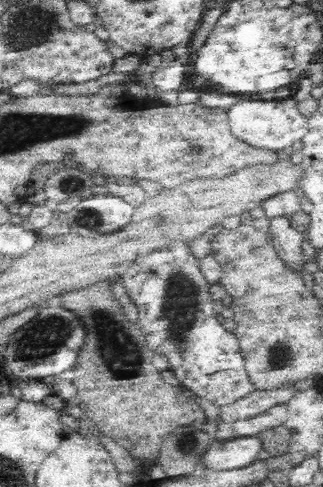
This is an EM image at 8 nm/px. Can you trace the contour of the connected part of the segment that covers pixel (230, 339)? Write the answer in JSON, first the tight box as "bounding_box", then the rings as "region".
{"bounding_box":[121,243,255,405],"region":[[[170,243],[157,248],[149,255],[136,259],[121,275],[128,297],[134,301],[139,311],[139,324],[148,347],[157,354],[165,355],[174,377],[195,396],[216,405],[228,405],[246,397],[255,389],[244,368],[244,358],[236,335],[227,331],[218,321],[214,311],[214,299],[210,296],[210,286],[201,272],[200,261],[191,254],[188,243]]]}

